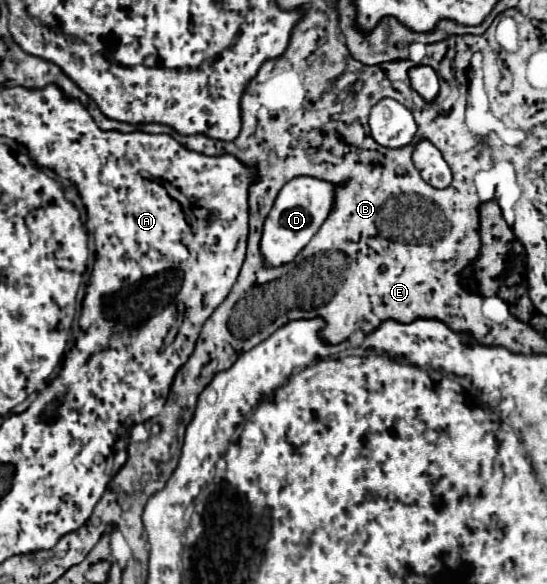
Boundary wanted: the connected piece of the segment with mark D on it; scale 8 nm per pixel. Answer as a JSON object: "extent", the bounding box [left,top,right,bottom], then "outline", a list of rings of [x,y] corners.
{"extent":[260,177,334,267],"outline":[[[294,177],[280,189],[272,211],[264,219],[260,237],[260,255],[266,267],[280,267],[284,263],[294,261],[294,257],[308,245],[308,241],[314,237],[314,233],[328,217],[332,197],[334,185],[314,177]]]}

